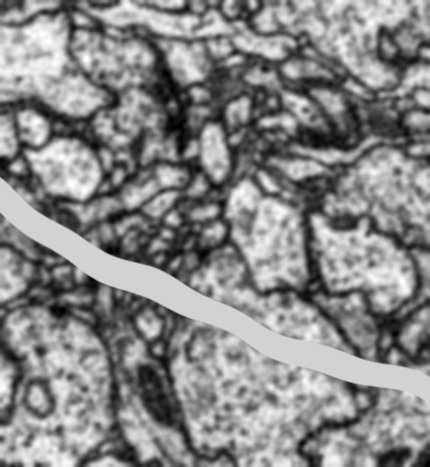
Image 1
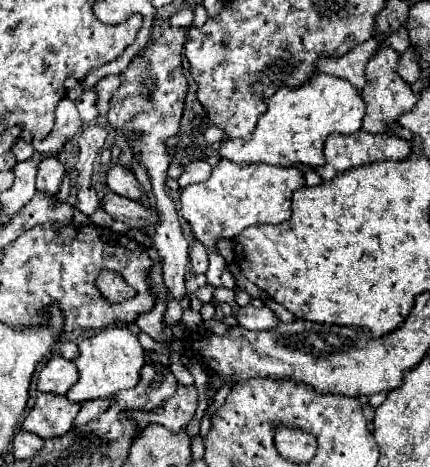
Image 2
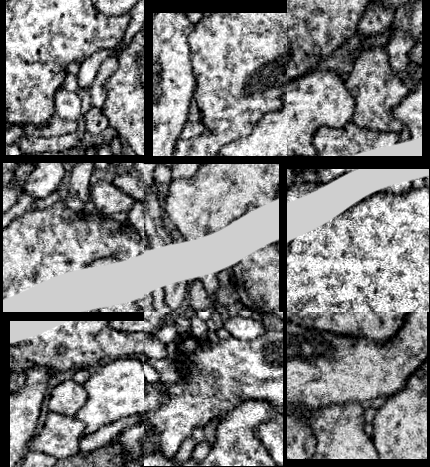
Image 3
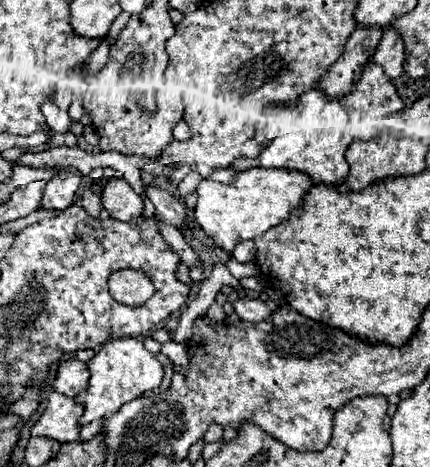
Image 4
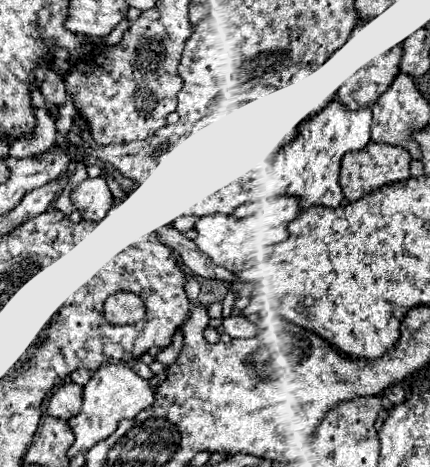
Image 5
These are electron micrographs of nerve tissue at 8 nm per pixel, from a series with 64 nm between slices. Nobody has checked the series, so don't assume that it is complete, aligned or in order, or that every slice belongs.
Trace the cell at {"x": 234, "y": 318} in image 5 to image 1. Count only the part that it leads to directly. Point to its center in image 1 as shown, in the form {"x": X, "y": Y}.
{"x": 148, "y": 325}

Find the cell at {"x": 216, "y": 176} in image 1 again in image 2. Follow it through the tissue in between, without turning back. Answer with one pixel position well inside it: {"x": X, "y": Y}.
{"x": 131, "y": 212}

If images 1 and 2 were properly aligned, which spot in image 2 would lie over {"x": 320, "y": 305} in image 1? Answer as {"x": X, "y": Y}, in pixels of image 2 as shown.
{"x": 327, "y": 170}

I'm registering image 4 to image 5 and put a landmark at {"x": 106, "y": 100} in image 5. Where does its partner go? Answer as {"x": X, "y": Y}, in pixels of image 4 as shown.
{"x": 111, "y": 108}

